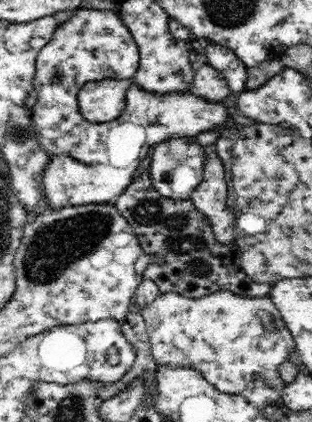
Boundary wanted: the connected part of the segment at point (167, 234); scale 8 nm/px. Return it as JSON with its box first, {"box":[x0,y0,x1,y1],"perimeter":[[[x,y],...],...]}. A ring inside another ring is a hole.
{"box":[114,162,274,298],"perimeter":[[[151,162],[149,166],[144,166],[140,170],[140,176],[133,177],[132,182],[122,194],[119,194],[114,204],[134,227],[142,248],[150,255],[150,264],[145,270],[145,278],[151,278],[157,282],[159,292],[174,290],[188,298],[204,298],[209,294],[230,291],[238,296],[254,298],[266,297],[271,291],[274,282],[256,281],[244,270],[241,248],[236,239],[221,242],[220,238],[217,238],[216,230],[213,229],[212,218],[200,210],[193,203],[192,198],[166,198],[158,192],[153,183]]]}

